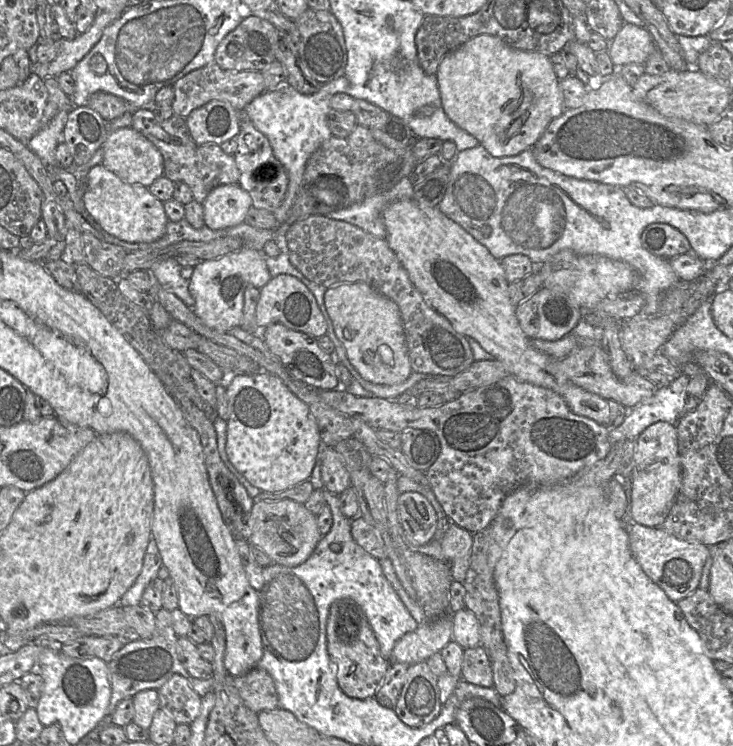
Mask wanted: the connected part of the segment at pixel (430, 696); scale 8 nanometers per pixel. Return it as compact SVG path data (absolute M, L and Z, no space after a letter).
M426 661L409 665L394 708L404 724L411 728L421 728L439 716L442 704L437 679Z

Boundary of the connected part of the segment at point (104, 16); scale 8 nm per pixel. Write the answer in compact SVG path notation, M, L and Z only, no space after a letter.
M98 11L88 31L78 34L73 40L59 40L60 48L56 58L45 64L34 63L31 65L31 74L45 79L58 77L63 72L70 72L99 42L104 29L122 13Z

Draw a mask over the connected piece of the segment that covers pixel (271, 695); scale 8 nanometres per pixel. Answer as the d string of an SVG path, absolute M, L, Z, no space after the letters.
M258 666L242 676L234 677L233 685L244 705L257 714L279 707L274 680L266 670Z

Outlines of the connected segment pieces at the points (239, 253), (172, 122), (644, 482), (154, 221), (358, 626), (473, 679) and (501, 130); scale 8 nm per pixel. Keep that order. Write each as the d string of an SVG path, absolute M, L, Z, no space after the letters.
M242 248L217 259L197 264L189 279L189 293L194 299L192 312L208 327L228 331L239 326L247 286L262 288L272 277L269 274L262 251Z
M142 107L132 113L131 127L152 142L163 156L164 175L172 182L184 182L191 190L193 200L203 203L209 192L217 186L237 184L240 171L233 155L226 154L218 144L199 145L191 138L186 119L173 115L162 120L149 107Z
M658 421L636 439L631 475L631 518L647 527L659 527L666 519L681 487L681 463L675 425Z
M103 164L92 167L84 176L83 202L89 214L110 235L129 243L151 243L160 239L168 223L163 202L152 195L147 187L130 185L108 170Z
M352 600L335 601L329 610L326 637L327 650L336 665L340 689L351 698L375 697L390 663L382 657L379 643L361 608Z
M481 645L464 650L462 679L474 685L486 688L493 687L491 662L487 651Z
M488 34L476 36L445 55L436 72L443 109L493 157L531 149L549 123L565 110L550 56L513 48Z

